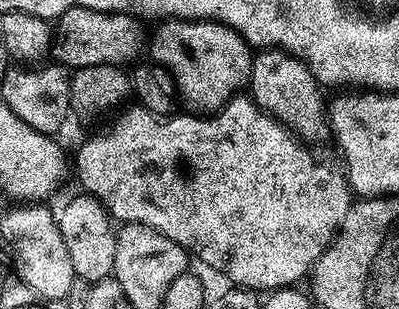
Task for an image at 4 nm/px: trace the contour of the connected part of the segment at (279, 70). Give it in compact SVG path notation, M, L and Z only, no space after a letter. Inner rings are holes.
M262 49L254 55L248 94L261 111L277 119L303 141L318 139L328 131L328 103L322 100L323 88L297 55L277 49Z

